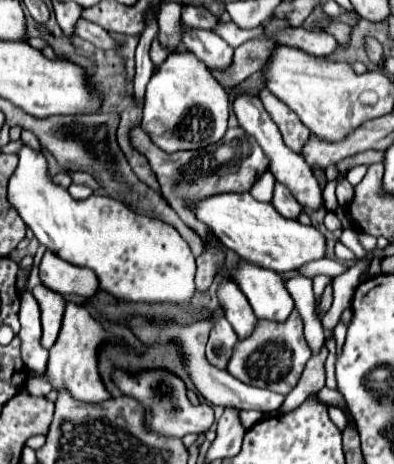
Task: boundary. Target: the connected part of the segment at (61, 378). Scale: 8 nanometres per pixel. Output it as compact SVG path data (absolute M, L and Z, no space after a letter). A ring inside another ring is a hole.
M68 301L60 335L58 335L54 347L50 349L50 359L48 359L48 365L46 365L46 373L30 371L28 375L48 381L56 391L66 389L78 401L98 403L102 399L108 399L110 395L104 389L104 385L100 381L100 375L98 375L98 369L96 369L96 347L104 339L108 339L108 335L92 319L92 315L82 305L78 305L74 301Z

